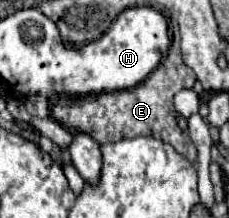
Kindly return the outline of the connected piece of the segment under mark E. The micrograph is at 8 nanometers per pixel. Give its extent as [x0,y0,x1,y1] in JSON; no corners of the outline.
[52,33,196,161]

